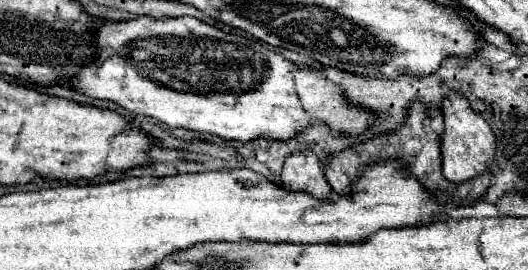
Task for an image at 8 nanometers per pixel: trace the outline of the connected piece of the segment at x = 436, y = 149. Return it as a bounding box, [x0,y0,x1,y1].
[323,102,489,204]

